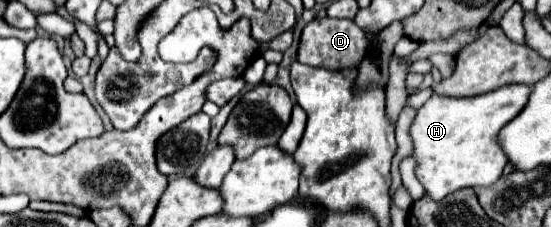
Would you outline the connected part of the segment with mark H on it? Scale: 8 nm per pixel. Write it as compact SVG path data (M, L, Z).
M509 84L509 86L501 86L493 92L487 92L481 96L471 96L471 98L447 98L447 96L433 94L417 110L417 114L409 126L409 136L413 140L411 156L417 162L417 168L415 168L417 180L423 184L429 198L441 200L457 190L475 188L475 186L491 186L493 182L499 180L507 158L505 158L503 150L497 146L497 134L509 120L513 120L523 110L529 94L531 94L529 84Z

